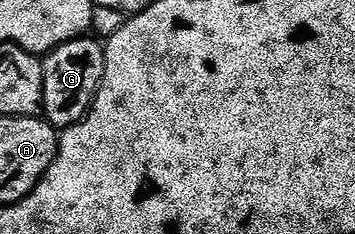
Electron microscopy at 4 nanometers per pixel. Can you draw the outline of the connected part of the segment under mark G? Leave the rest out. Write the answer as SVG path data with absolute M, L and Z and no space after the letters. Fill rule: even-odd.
M92 35L76 37L73 41L67 41L52 50L43 58L44 63L44 111L43 116L58 131L69 129L77 125L88 116L88 110L92 108L96 92L100 90L100 84L104 78L104 45L96 42Z

